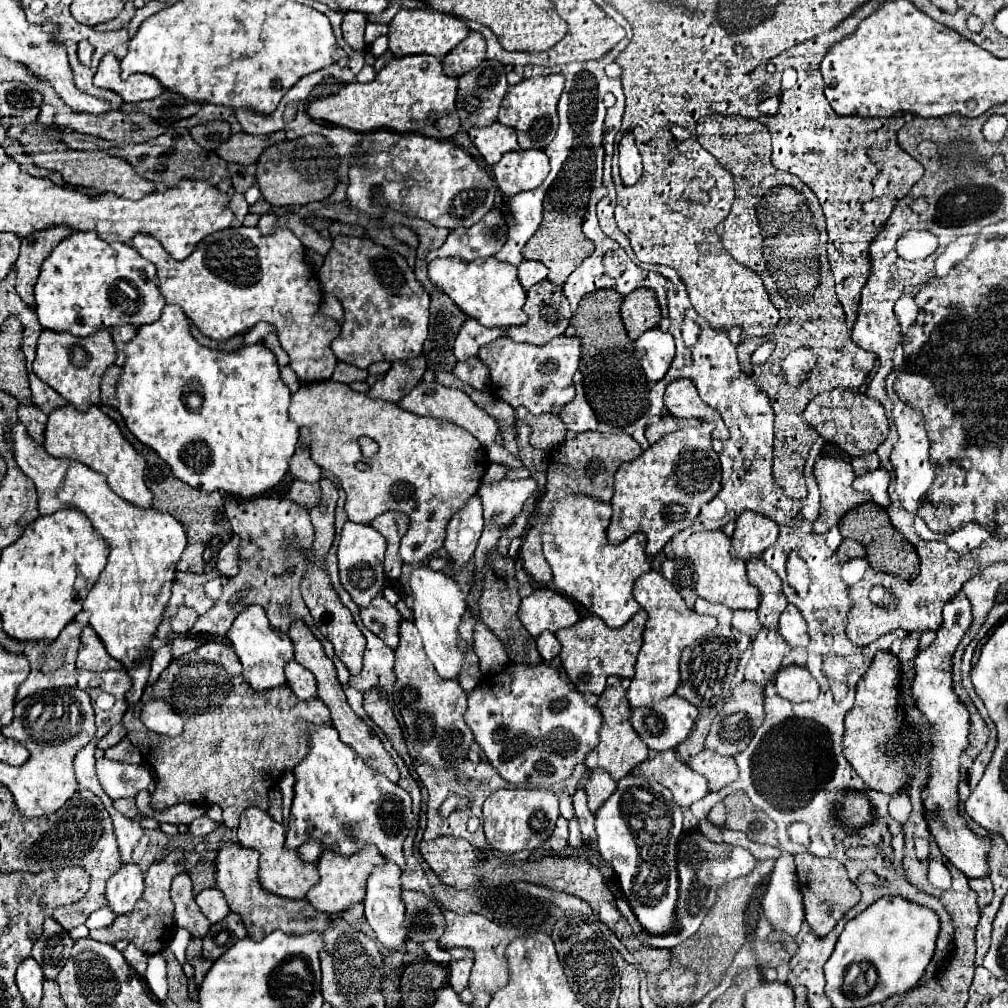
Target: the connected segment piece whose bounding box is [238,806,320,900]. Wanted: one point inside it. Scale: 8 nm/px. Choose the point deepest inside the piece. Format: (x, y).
(282, 871)

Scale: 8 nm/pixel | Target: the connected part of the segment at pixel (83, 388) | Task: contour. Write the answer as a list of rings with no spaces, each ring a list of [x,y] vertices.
[[[42,330],[38,338],[36,358],[32,364],[34,374],[52,386],[62,398],[66,398],[78,410],[88,410],[92,404],[98,404],[100,378],[116,358],[116,350],[108,330],[96,330],[86,338],[74,338],[70,334],[54,334],[52,330]]]

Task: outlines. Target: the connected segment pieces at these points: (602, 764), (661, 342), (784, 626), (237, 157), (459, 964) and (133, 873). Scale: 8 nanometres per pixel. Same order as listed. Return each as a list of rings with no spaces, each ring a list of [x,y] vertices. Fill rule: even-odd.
[[[610,676],[608,678],[606,690],[598,698],[596,706],[598,706],[598,710],[604,716],[604,722],[602,722],[602,728],[600,728],[600,742],[598,742],[598,746],[592,752],[588,752],[584,764],[590,770],[604,768],[604,770],[610,772],[610,776],[614,780],[620,780],[626,774],[630,774],[636,766],[640,766],[644,760],[648,760],[648,748],[638,738],[634,728],[630,726],[630,704],[628,704],[628,698],[626,698],[626,690],[620,686],[620,678],[618,676]]]
[[[658,328],[646,330],[636,342],[636,352],[640,354],[640,364],[650,382],[658,382],[664,378],[670,362],[674,358],[674,338],[668,332]]]
[[[788,604],[786,610],[780,614],[780,624],[778,632],[784,636],[784,640],[796,648],[796,646],[808,646],[808,632],[806,632],[806,622],[802,614],[798,612],[796,606]]]
[[[238,132],[232,134],[230,140],[226,140],[218,148],[218,156],[224,158],[226,162],[236,162],[236,164],[254,164],[260,154],[278,142],[278,134],[266,134],[266,136],[256,136],[256,134],[246,134]]]
[[[458,948],[458,950],[450,950],[452,954],[452,962],[448,966],[448,980],[450,980],[450,986],[454,988],[454,992],[462,992],[466,986],[468,986],[468,978],[470,978],[470,968],[472,968],[472,954],[464,948]]]
[[[124,864],[118,872],[114,872],[106,882],[106,900],[108,908],[114,914],[130,914],[134,904],[140,900],[144,892],[142,870],[136,864]]]

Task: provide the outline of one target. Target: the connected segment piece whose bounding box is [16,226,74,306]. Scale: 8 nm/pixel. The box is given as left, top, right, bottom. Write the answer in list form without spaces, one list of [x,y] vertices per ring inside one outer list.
[[[48,226],[22,238],[20,256],[16,260],[16,290],[26,304],[34,306],[34,284],[38,278],[40,262],[54,250],[54,246],[58,246],[60,240],[64,240],[72,232],[74,230],[70,230],[68,226]]]

